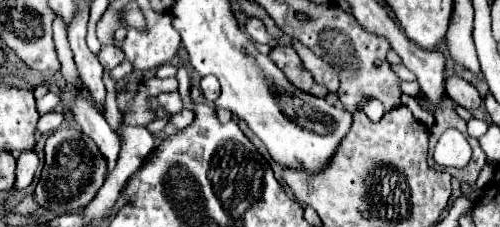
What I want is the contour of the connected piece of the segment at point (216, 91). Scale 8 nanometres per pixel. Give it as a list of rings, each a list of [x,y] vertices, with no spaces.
[[[204,76],[200,82],[200,88],[202,88],[202,94],[208,102],[214,102],[220,96],[220,84],[214,76]]]

